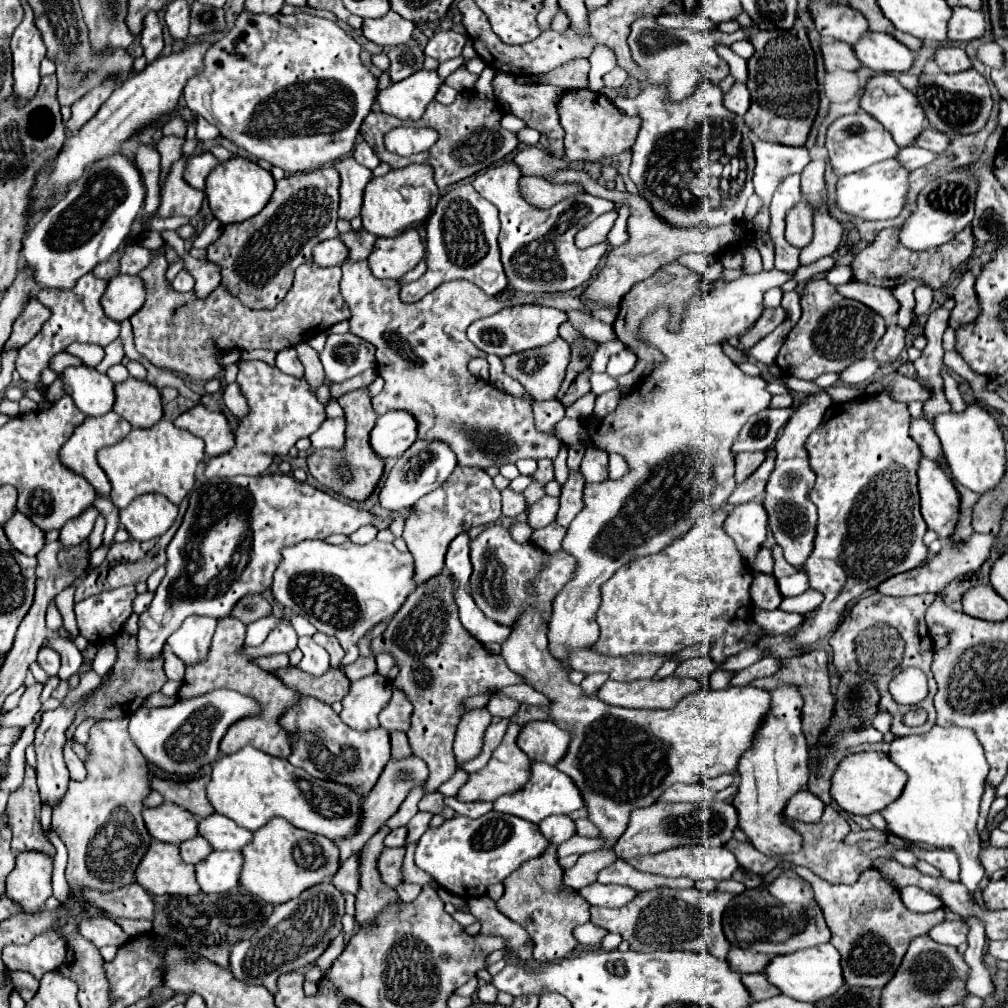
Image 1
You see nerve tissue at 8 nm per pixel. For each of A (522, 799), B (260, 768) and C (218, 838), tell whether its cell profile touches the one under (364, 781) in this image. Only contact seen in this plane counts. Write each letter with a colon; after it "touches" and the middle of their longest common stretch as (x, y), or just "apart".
A: apart
B: touches (324, 779)
C: apart

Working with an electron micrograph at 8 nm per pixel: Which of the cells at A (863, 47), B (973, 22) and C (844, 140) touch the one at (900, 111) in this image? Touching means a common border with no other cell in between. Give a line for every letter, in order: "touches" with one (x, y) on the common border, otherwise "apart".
A: touches (886, 72)
B: apart
C: touches (884, 128)

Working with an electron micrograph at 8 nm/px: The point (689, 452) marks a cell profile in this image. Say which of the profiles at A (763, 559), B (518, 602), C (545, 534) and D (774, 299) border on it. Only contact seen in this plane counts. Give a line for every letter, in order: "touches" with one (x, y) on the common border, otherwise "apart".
A: apart
B: touches (567, 582)
C: touches (563, 538)
D: touches (765, 294)

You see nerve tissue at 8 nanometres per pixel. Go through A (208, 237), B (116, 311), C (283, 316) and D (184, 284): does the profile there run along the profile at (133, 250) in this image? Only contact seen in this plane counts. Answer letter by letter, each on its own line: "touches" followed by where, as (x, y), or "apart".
A: apart
B: touches (127, 274)
C: touches (147, 264)
D: apart

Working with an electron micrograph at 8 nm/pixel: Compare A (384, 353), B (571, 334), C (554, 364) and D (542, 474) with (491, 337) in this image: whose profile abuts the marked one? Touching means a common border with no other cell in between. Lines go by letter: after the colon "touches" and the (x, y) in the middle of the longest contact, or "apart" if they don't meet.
A: touches (498, 311)
B: touches (559, 326)
C: touches (531, 348)
D: apart

